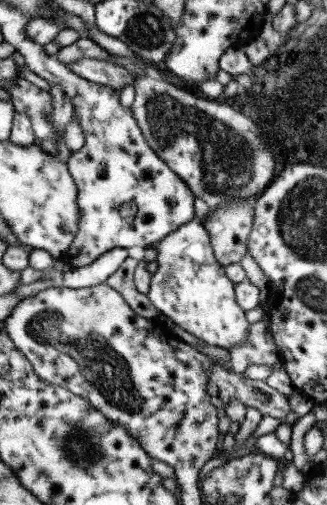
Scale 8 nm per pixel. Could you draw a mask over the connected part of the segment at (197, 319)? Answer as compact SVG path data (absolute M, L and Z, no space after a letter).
M191 221L180 226L158 241L154 248L158 252L155 260L158 263L158 270L151 276L147 296L160 314L168 316L175 325L197 336L211 347L222 347L228 350L244 341L251 325L246 320L245 310L242 310L236 302L235 284L225 274L225 267L218 263L212 250L208 231L202 222Z

